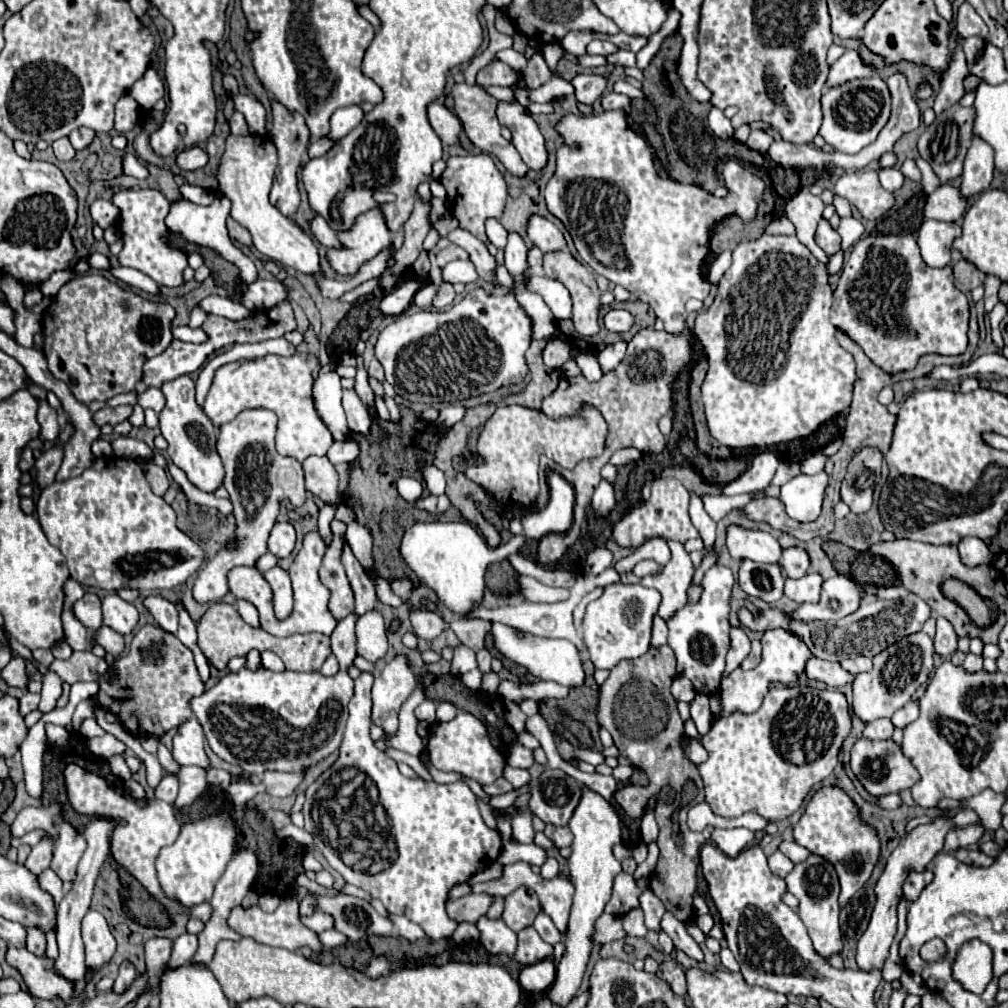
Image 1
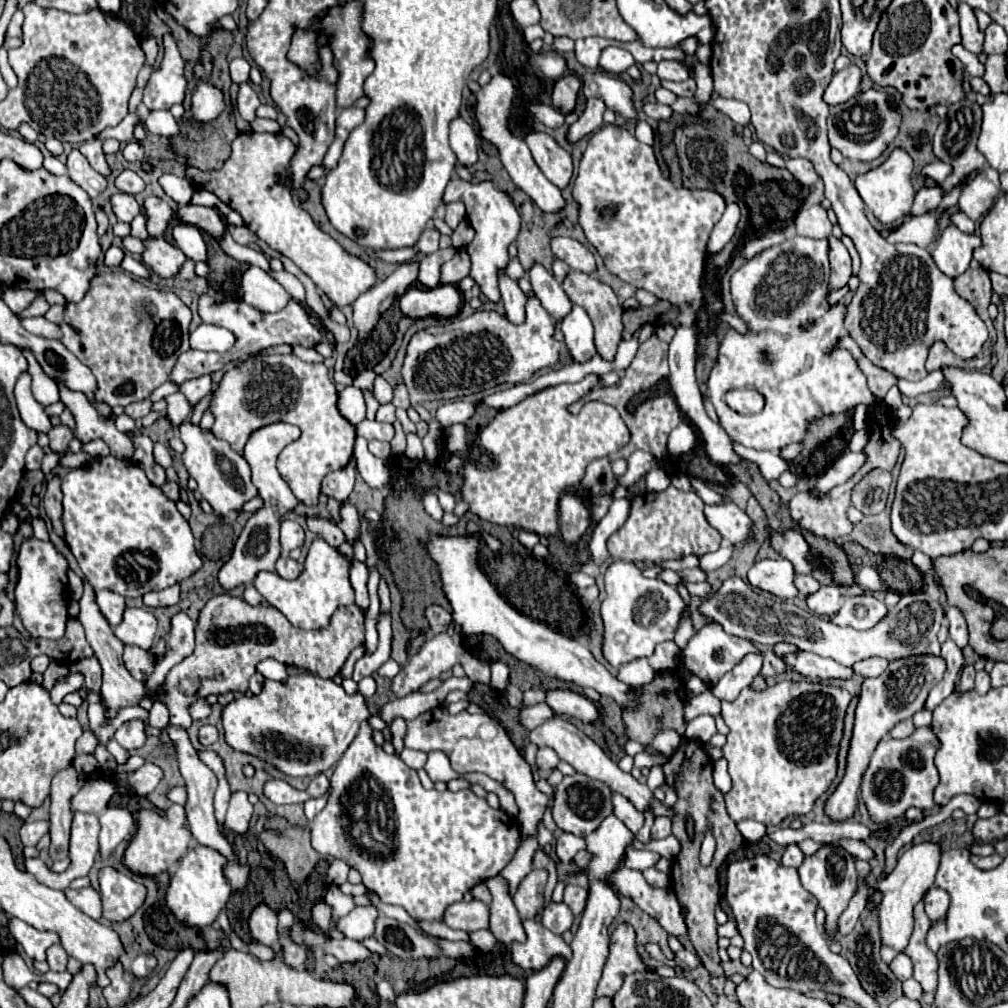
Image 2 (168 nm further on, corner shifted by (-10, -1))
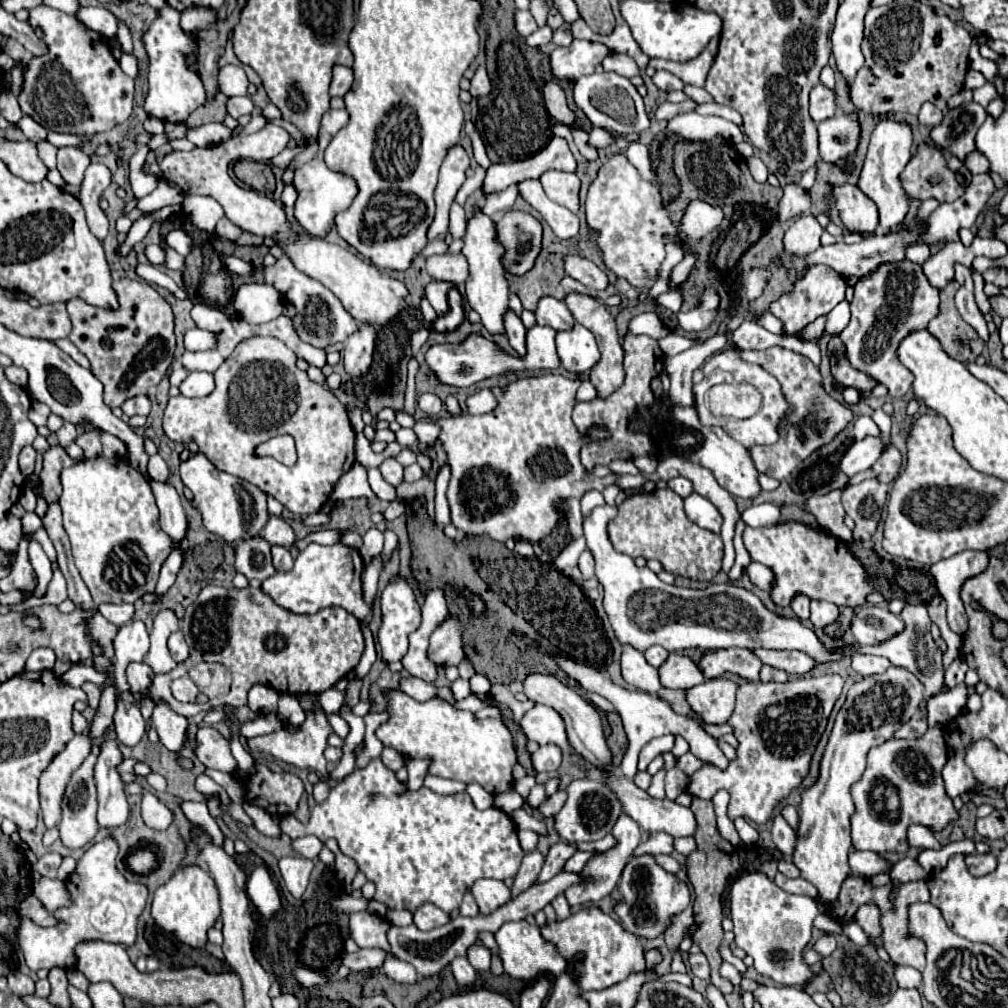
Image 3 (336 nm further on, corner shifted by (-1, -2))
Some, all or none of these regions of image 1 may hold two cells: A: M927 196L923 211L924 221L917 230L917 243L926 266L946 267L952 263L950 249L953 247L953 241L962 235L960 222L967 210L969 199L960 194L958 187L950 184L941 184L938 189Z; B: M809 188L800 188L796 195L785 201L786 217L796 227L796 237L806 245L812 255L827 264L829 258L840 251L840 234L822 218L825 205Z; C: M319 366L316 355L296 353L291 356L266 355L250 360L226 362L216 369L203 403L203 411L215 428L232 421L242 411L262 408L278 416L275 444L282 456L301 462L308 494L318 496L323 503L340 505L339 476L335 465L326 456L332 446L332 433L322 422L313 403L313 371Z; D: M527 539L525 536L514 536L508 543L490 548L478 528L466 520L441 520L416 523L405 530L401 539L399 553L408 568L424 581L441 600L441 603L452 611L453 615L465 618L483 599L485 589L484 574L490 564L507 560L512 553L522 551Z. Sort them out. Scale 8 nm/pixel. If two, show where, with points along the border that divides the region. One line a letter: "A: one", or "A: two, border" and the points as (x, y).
A: two, border (924, 217), (942, 221), (957, 221), (959, 223)
B: two, border (821, 217), (814, 231), (814, 239), (829, 257)
C: two, border (324, 456), (310, 454), (302, 462)
D: one

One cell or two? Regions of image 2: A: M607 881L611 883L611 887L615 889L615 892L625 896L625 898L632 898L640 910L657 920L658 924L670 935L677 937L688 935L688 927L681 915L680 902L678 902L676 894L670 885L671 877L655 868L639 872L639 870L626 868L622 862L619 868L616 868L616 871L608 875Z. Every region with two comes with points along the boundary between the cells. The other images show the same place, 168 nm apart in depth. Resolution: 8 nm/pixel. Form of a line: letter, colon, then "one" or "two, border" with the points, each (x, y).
A: two, border (642, 872), (643, 877), (655, 887), (669, 885)

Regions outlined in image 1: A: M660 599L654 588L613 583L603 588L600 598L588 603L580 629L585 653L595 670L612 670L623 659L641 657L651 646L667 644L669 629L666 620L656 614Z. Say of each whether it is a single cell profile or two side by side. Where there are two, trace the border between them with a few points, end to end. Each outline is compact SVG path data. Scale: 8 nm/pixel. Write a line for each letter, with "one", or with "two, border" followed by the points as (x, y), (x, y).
A: two, border (655, 613), (650, 630), (651, 645)

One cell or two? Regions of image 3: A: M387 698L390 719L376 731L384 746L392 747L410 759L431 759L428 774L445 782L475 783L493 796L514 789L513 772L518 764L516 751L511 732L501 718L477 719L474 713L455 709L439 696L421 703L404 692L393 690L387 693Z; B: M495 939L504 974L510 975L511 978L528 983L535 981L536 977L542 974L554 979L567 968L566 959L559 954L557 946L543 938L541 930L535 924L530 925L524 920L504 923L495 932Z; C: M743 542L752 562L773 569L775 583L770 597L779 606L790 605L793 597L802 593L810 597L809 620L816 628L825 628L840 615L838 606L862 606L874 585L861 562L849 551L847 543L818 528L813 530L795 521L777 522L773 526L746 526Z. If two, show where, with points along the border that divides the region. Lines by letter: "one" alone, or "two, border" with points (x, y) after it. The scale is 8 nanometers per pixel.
A: one
B: one
C: two, border (810, 600), (812, 598), (828, 600), (838, 605)

